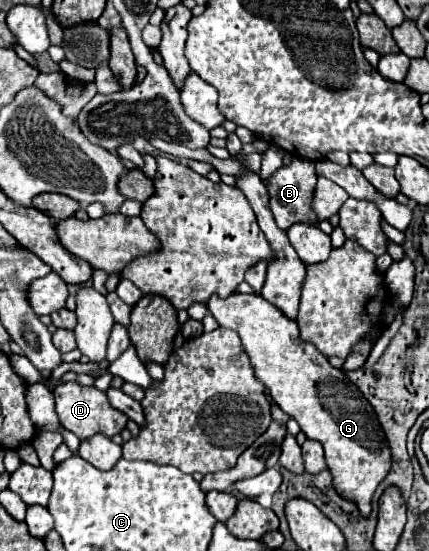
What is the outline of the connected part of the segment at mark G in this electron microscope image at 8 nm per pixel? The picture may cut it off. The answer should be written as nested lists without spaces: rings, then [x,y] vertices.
[[[233,293],[227,299],[211,295],[207,309],[217,319],[219,327],[239,335],[255,377],[269,389],[273,401],[299,423],[309,439],[321,441],[337,493],[355,501],[361,515],[367,517],[371,513],[371,495],[391,467],[391,451],[385,445],[383,431],[377,431],[379,425],[371,405],[359,389],[341,369],[331,367],[327,357],[311,343],[301,341],[297,323],[287,319],[287,315],[259,293]]]

